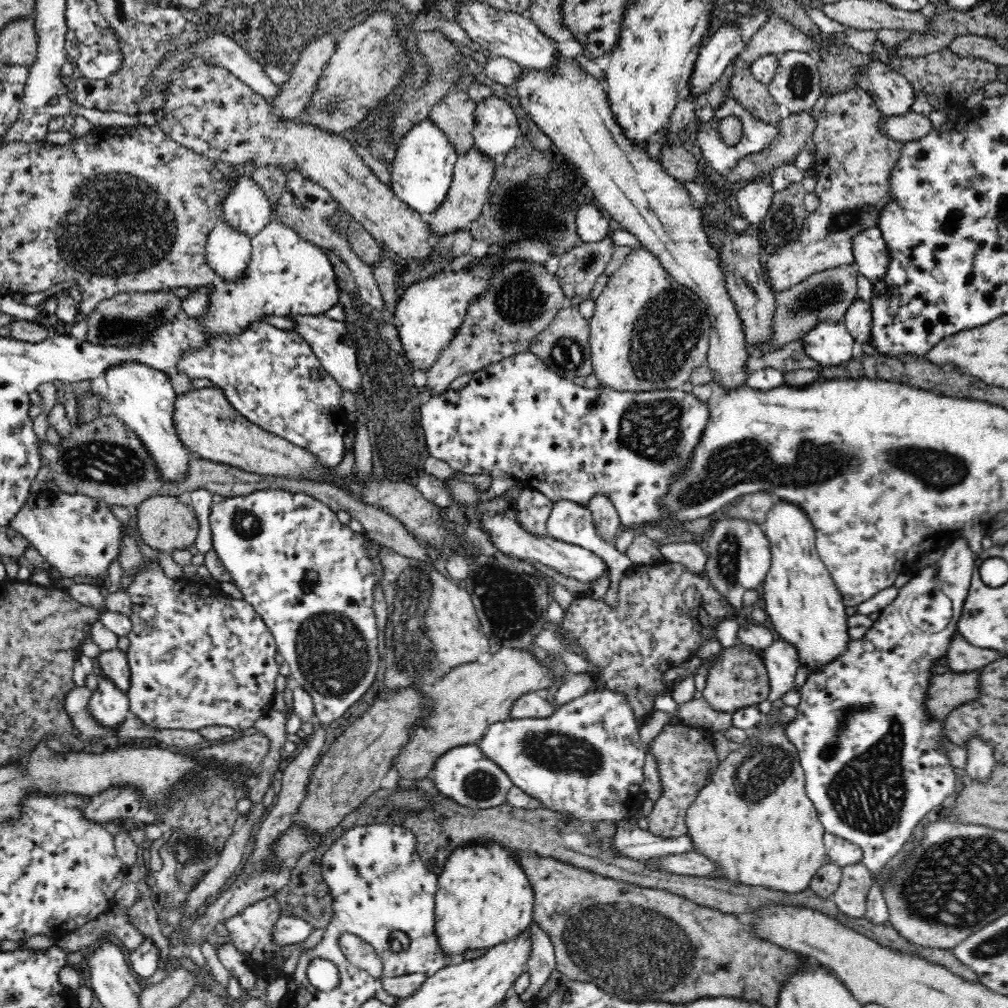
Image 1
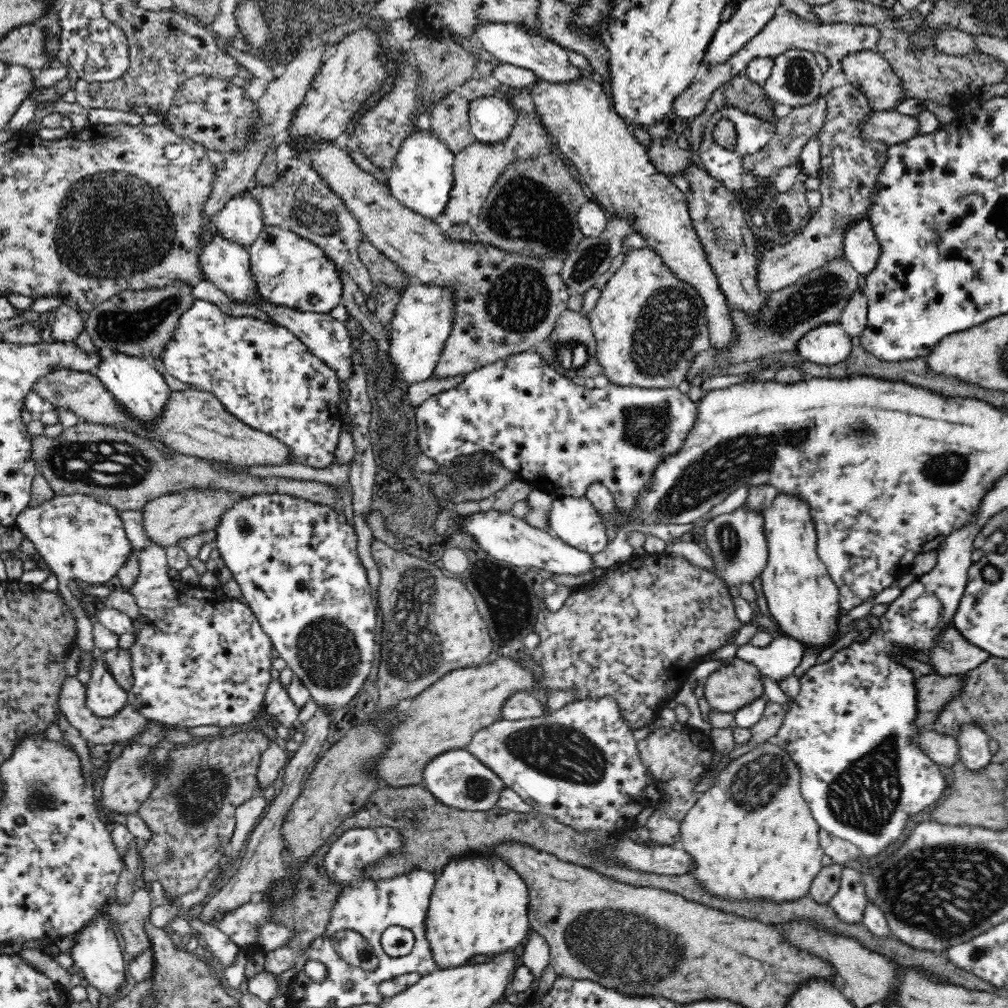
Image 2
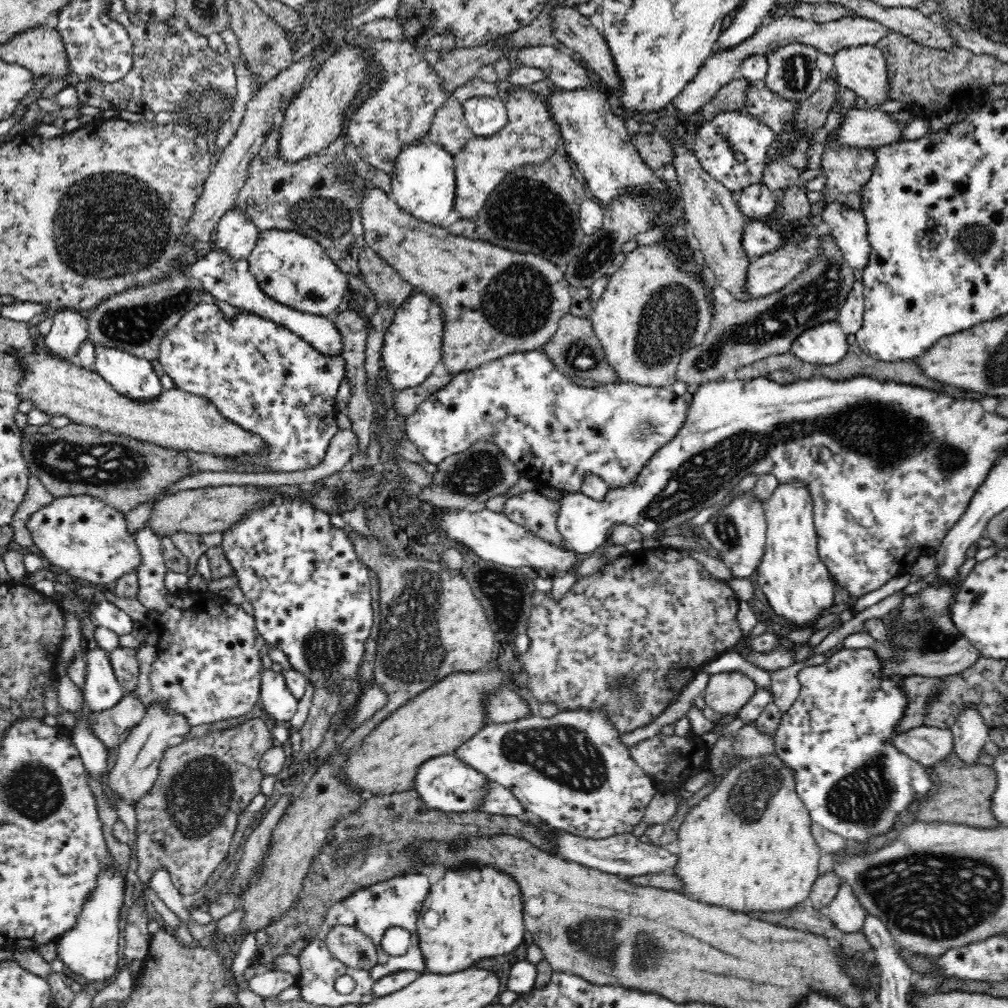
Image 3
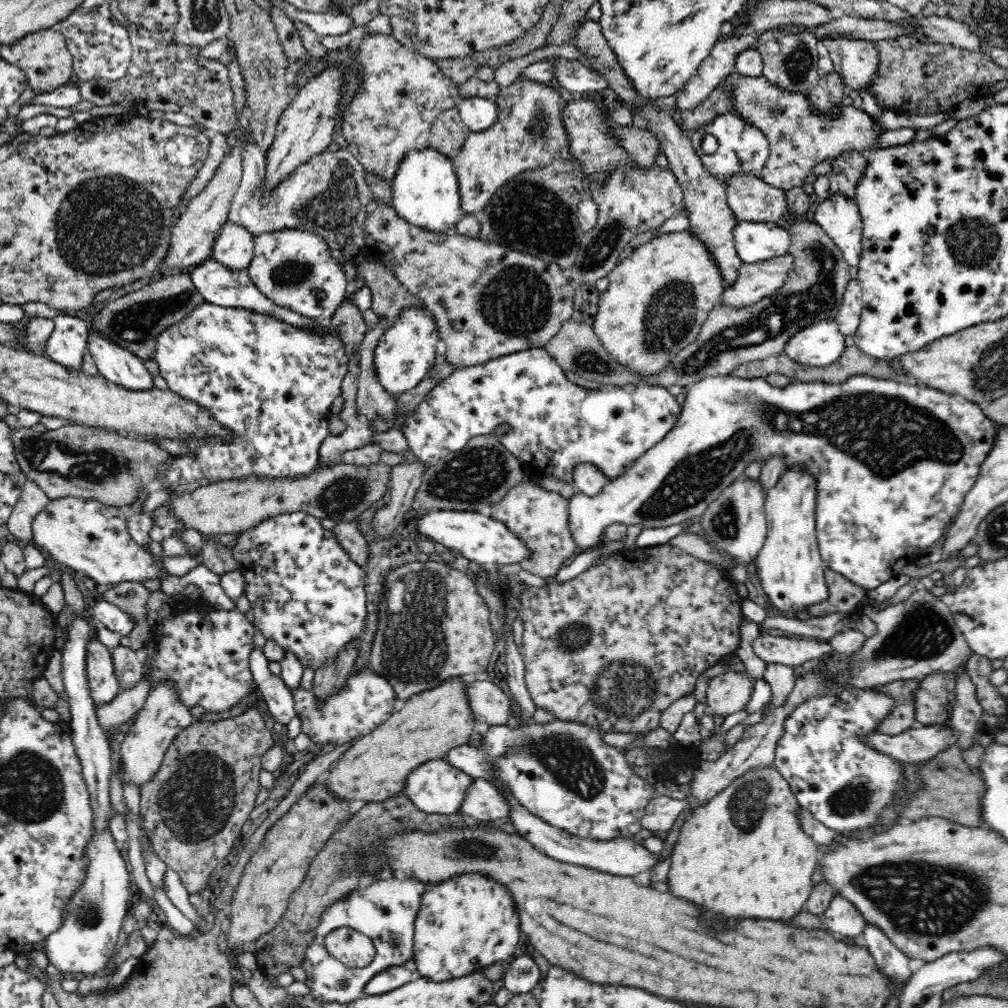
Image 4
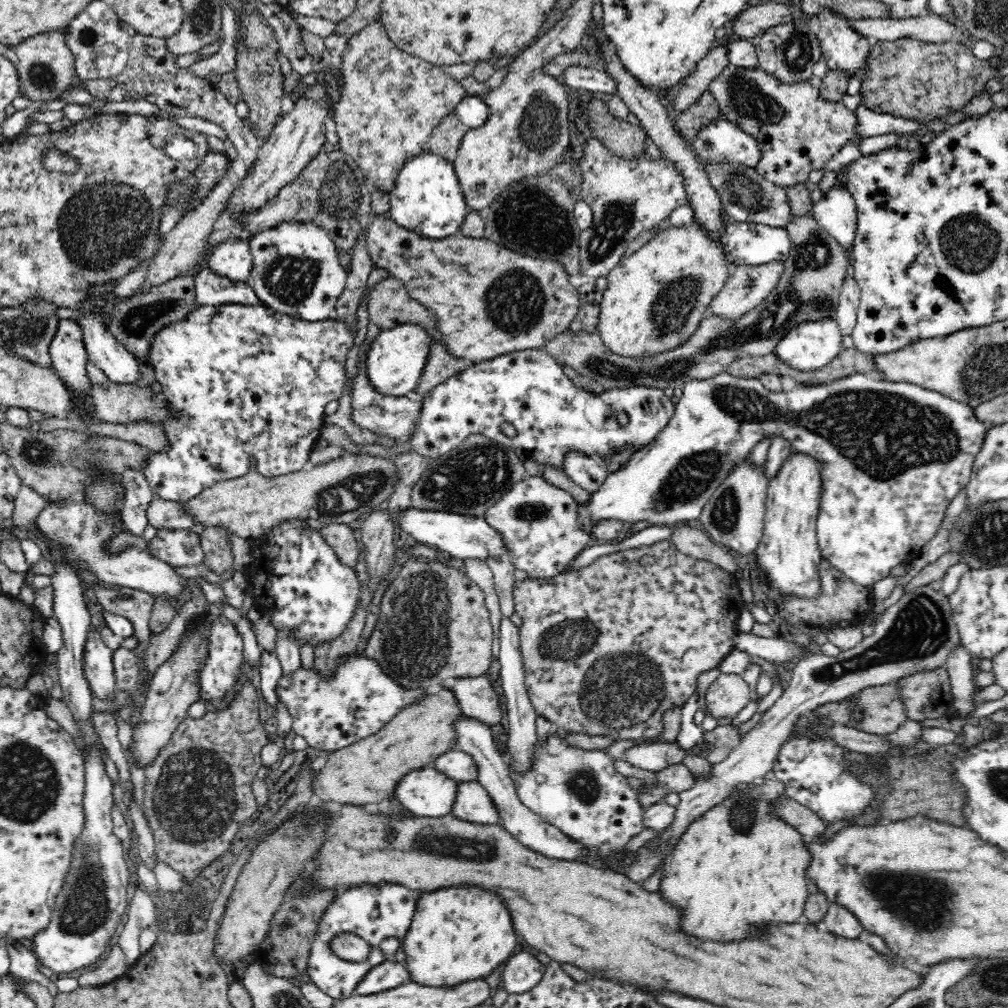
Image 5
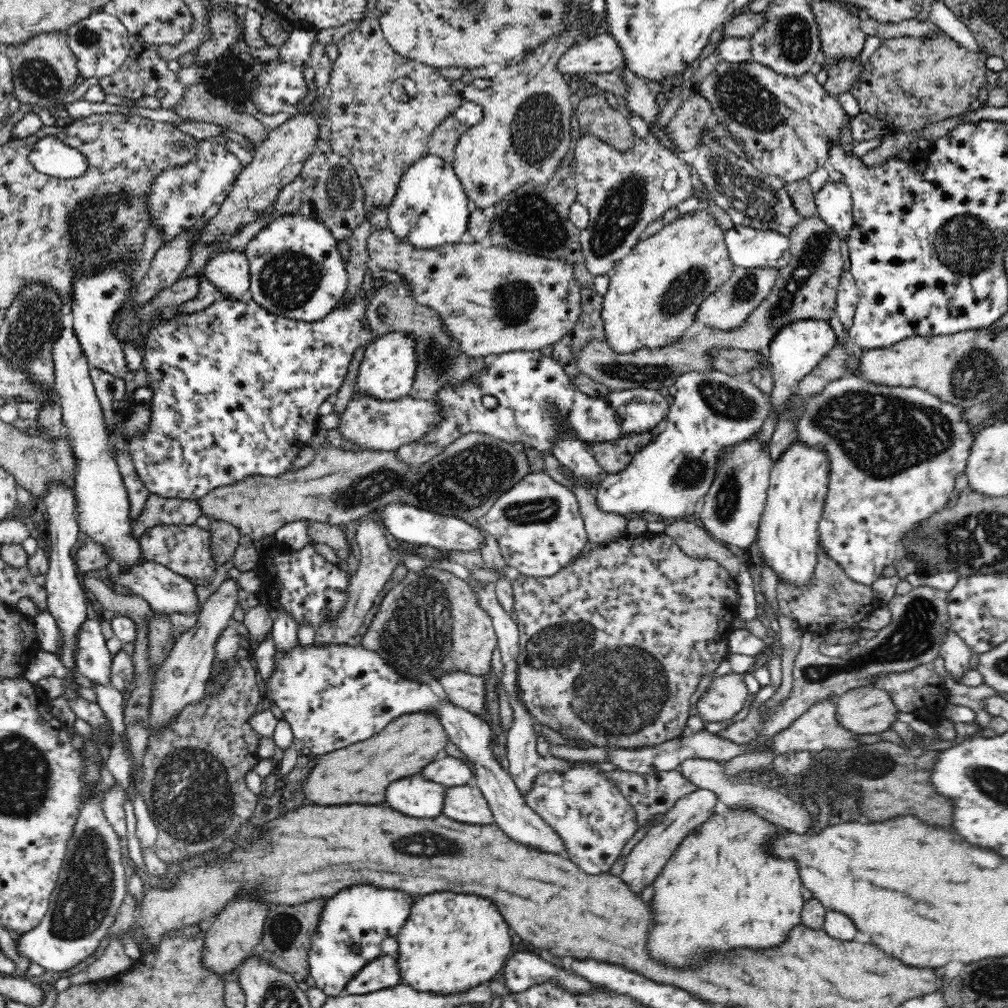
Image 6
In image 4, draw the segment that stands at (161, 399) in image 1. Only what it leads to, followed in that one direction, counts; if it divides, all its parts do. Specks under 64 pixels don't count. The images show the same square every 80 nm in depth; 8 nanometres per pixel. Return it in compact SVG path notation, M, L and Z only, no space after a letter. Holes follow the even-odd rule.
M89 329L87 350L95 360L99 374L109 383L128 390L154 388L154 378L144 367L144 359Z

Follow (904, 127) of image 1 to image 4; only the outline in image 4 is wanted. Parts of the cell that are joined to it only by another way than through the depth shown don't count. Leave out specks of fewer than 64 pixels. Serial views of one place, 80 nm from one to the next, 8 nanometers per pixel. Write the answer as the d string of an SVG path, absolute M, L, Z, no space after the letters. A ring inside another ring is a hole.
M732 73L726 75L718 87L723 88L734 101L730 113L738 115L768 137L769 155L767 164L760 170L760 178L769 186L785 191L808 187L806 178L813 174L817 164L847 151L864 152L873 148L880 135L886 132L880 129L876 117L853 105L837 107L837 118L833 120L833 110L821 116L815 112L806 93L782 89L764 75L752 77L738 74L738 78L732 78Z

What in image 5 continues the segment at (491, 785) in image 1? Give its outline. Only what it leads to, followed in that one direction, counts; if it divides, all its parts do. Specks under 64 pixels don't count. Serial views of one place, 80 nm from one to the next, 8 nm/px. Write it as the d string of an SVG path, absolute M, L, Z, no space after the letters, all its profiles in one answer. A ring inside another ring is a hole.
M433 763L426 764L420 770L414 770L403 776L393 792L393 798L400 803L401 808L409 810L416 817L441 817L451 812L455 799L457 784L443 772L436 770Z

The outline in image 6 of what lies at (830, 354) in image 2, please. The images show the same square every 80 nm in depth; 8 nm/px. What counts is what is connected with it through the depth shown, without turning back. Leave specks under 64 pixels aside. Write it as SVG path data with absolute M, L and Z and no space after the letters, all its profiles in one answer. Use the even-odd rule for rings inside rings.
M799 320L783 326L768 346L769 366L774 374L774 385L770 392L771 406L782 408L782 404L791 395L790 386L800 383L816 368L816 365L830 352L836 344L836 334L829 321L825 320Z

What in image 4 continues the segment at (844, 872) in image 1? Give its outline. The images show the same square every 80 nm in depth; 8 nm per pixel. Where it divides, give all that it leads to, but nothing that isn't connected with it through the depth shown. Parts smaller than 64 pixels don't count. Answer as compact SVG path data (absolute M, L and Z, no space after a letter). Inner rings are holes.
M839 894L833 896L824 916L829 932L841 937L859 938L866 926L858 909Z

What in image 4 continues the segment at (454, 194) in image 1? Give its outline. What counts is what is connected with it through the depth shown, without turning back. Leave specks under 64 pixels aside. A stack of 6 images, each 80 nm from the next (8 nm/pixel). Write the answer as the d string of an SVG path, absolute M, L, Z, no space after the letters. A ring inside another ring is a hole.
M518 77L511 85L501 87L494 101L498 107L496 124L484 132L472 132L453 159L460 207L467 214L474 215L486 208L490 198L520 173L550 166L560 155L560 150L569 144L563 122L563 109L567 102L562 100L556 88Z

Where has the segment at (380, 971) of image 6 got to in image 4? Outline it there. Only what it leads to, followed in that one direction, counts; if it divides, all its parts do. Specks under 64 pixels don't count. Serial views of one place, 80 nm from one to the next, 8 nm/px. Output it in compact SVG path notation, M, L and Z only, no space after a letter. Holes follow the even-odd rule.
M404 965L389 966L376 973L366 983L363 992L366 995L383 995L385 992L390 992L404 986L407 982L418 980L419 974L413 967Z

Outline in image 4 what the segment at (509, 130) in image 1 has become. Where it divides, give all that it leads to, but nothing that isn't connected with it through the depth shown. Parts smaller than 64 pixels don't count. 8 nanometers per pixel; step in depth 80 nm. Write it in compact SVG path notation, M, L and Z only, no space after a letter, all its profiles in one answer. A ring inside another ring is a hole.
M472 97L461 99L456 106L464 125L473 133L484 132L496 124L498 107L493 99Z

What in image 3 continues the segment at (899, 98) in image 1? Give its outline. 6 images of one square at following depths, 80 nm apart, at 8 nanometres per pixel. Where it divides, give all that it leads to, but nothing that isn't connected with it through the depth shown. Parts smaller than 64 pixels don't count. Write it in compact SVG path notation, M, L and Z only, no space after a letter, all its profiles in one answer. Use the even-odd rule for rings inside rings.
M858 45L837 50L833 54L834 71L840 80L840 86L853 90L858 97L862 97L867 103L867 108L876 108L886 101L890 101L888 95L887 62L882 51L875 45Z

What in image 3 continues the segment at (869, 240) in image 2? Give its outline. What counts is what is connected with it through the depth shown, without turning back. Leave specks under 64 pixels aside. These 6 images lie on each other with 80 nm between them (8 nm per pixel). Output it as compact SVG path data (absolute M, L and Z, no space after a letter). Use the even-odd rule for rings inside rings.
M825 202L817 221L830 232L830 236L843 252L846 262L853 268L863 270L870 256L868 229L862 211L844 207L842 203Z

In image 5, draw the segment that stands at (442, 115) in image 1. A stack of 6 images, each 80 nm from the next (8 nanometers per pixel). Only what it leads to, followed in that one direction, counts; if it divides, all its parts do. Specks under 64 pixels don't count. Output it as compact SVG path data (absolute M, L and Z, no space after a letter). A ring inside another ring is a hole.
M450 112L433 129L432 137L429 138L429 152L442 156L446 161L454 162L468 130L455 112Z

